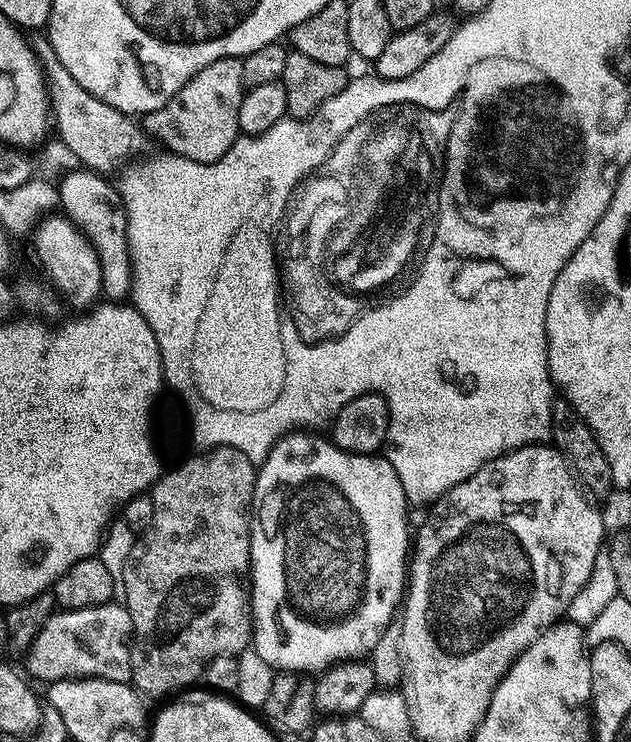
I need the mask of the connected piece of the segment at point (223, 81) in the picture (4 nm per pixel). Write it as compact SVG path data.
M227 56L218 62L210 62L174 98L153 112L146 112L142 117L142 127L149 137L161 140L167 151L174 156L184 156L194 162L209 164L218 162L226 150L241 135L238 126L238 110L246 89L242 82L242 59Z

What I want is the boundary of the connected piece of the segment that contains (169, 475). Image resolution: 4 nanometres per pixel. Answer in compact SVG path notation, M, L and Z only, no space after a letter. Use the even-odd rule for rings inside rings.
M214 448L196 455L200 456L169 467L152 485L154 522L150 522L145 532L139 533L120 579L126 582L122 603L132 623L131 683L145 697L171 697L181 690L191 689L191 684L203 677L211 660L219 656L238 657L252 644L250 513L258 468L246 454L233 448Z

